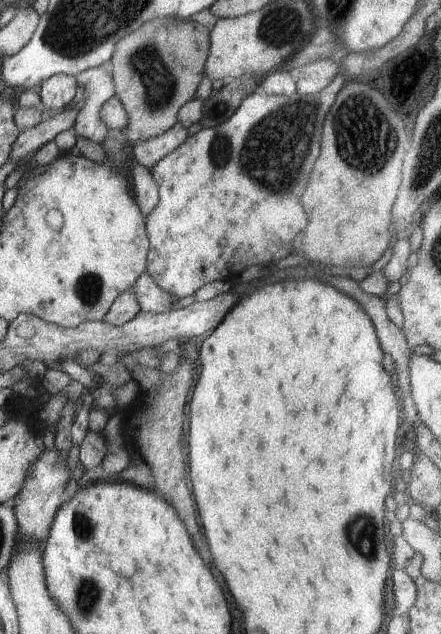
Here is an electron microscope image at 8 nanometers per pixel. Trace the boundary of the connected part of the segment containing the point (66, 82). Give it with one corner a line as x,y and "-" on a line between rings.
56,73
47,78
42,84
38,93
41,96
45,112
51,114
51,110
60,110
76,96
78,84
74,75

